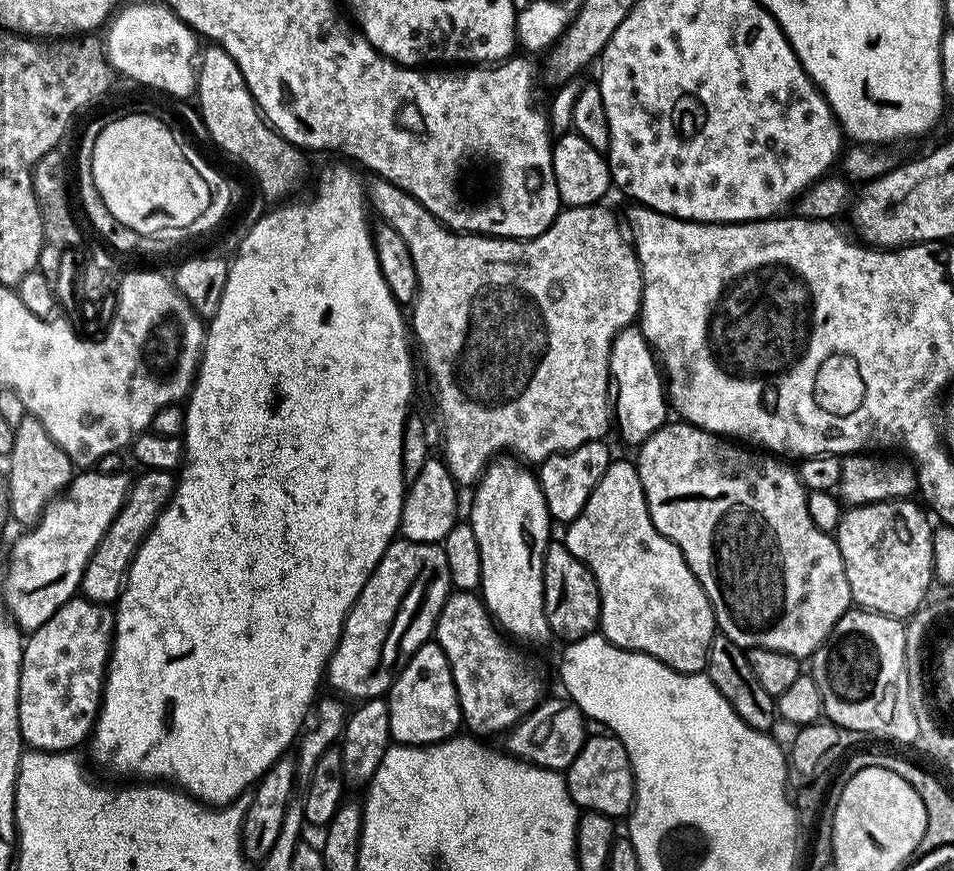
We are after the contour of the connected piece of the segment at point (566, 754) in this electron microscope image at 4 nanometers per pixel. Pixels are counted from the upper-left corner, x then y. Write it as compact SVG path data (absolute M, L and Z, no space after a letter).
M548 700L537 704L536 709L528 716L522 717L507 733L507 755L523 760L537 768L555 768L567 770L578 758L584 741L588 739L585 726L585 715L578 705L560 700Z

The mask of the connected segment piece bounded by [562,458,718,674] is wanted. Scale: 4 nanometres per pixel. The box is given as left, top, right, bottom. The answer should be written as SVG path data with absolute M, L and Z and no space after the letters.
M613 459L594 486L582 514L567 525L562 542L594 574L600 591L599 631L611 644L654 657L675 672L700 674L707 669L710 642L718 634L716 615L706 590L694 578L682 550L654 526L638 470L631 459Z

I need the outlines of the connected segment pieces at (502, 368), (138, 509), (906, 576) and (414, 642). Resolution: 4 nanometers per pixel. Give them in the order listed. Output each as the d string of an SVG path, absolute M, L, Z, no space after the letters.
M373 175L373 176L372 176L372 177L371 177L371 179L372 179L372 181L370 181L370 182L369 182L369 181L367 181L367 184L366 184L366 194L367 194L367 197L368 197L368 198L369 198L369 199L370 199L370 204L371 204L371 207L372 207L372 208L373 208L373 209L375 209L375 211L376 211L376 208L377 208L377 210L378 210L378 211L380 211L380 212L381 212L381 214L382 214L382 215L384 215L384 216L381 216L381 217L383 217L383 219L384 219L384 220L385 220L385 221L386 221L386 223L387 223L387 224L389 224L389 225L390 225L390 226L394 226L394 230L398 230L398 234L402 234L402 238L403 238L403 240L404 240L404 241L405 241L405 242L406 242L406 246L407 246L407 248L409 248L409 250L410 250L410 258L414 258L414 270L418 270L418 294L417 294L417 295L416 295L416 302L415 302L415 305L414 305L414 307L413 307L413 308L412 308L412 309L411 309L411 312L412 312L412 311L413 311L413 312L412 312L412 316L411 316L411 312L410 312L410 332L411 332L411 335L412 335L412 336L413 336L413 337L414 337L414 340L415 340L415 343L416 343L416 344L417 344L417 345L418 345L418 348L419 348L419 344L418 344L418 343L420 343L420 348L421 348L421 350L422 350L422 351L424 351L424 362L425 362L425 364L426 364L426 365L427 365L427 366L428 366L428 376L429 376L429 378L430 378L430 379L432 379L432 384L433 384L433 386L434 386L434 387L436 387L436 408L437 408L437 410L438 410L438 411L440 411L440 424L441 424L441 428L440 428L440 432L441 432L441 434L442 434L442 435L444 435L444 453L442 453L442 459L443 459L443 461L444 461L444 463L445 463L445 464L447 464L447 465L448 465L448 469L449 469L449 470L450 470L450 474L451 474L451 475L452 475L452 479L453 479L453 480L455 480L455 481L456 481L456 483L457 483L457 485L460 485L460 486L464 486L464 484L469 484L469 486L472 486L472 485L475 485L475 484L476 484L476 483L477 483L477 481L479 481L479 479L480 479L480 477L481 477L481 476L483 476L483 474L484 474L484 470L485 470L485 468L487 468L487 467L488 467L488 465L489 465L489 464L491 464L491 463L492 463L492 462L493 462L493 461L495 461L495 460L496 460L496 459L497 459L497 457L499 457L499 456L500 456L500 455L501 455L501 454L504 454L504 453L508 453L508 454L515 454L515 455L516 455L516 456L517 456L517 457L519 457L519 459L520 459L520 460L521 460L521 461L524 461L524 462L527 462L527 463L528 463L528 464L529 464L529 465L532 465L532 466L538 466L538 465L539 465L539 464L541 464L541 462L543 462L543 460L545 460L545 459L546 459L546 458L550 458L550 457L551 457L551 456L553 456L553 454L555 454L555 452L569 452L569 451L570 451L570 450L574 450L574 449L575 449L575 448L577 448L577 447L578 447L578 446L582 446L582 445L583 445L583 444L585 444L585 443L586 443L586 442L590 442L590 441L591 441L591 440L604 440L604 439L605 439L605 437L607 437L607 435L606 435L606 434L607 434L607 432L608 432L608 428L609 428L609 432L610 432L610 409L609 409L609 407L608 407L608 367L609 367L609 366L610 366L610 346L611 346L611 345L612 345L612 343L613 343L613 342L614 342L614 338L615 338L615 337L616 337L616 336L617 336L617 335L618 335L618 334L619 334L619 333L620 333L620 331L622 331L622 330L623 330L623 329L624 329L624 328L626 328L626 327L629 327L629 325L631 325L631 324L632 324L632 323L633 323L633 321L635 321L635 320L636 320L636 319L637 319L637 317L639 317L639 314L640 314L640 299L641 299L641 298L642 298L642 294L643 294L643 293L644 293L644 283L643 283L643 282L642 282L642 274L641 274L641 273L640 273L640 263L639 263L639 262L638 262L638 258L637 258L637 257L636 257L636 250L635 250L635 247L633 247L633 245L632 245L632 244L631 244L631 243L630 243L630 240L629 240L629 237L628 237L628 236L627 236L627 235L626 235L626 232L625 232L625 229L624 229L624 228L623 228L623 227L622 227L622 224L621 224L621 221L620 221L620 224L619 224L619 222L618 222L618 221L616 221L616 216L615 216L615 214L614 214L614 213L612 213L612 212L607 212L607 210L606 210L606 209L604 209L604 206L593 206L593 205L591 205L591 204L587 204L587 205L586 205L586 206L582 206L582 207L581 207L581 208L570 208L570 207L565 207L565 208L564 208L564 209L563 209L563 210L561 210L561 211L560 211L560 212L559 212L559 214L558 214L558 215L556 215L556 221L554 221L554 222L553 222L553 223L552 223L552 224L551 224L551 226L549 226L549 228L547 228L547 229L546 229L546 230L545 230L545 231L544 231L544 232L543 232L543 233L542 233L542 234L538 234L538 235L537 235L537 236L535 236L535 238L533 238L533 240L509 240L509 239L507 239L507 238L497 238L497 237L494 237L494 236L477 236L477 235L475 235L475 234L465 234L465 233L463 233L463 232L453 232L453 231L452 231L452 229L450 229L450 228L446 228L446 227L444 227L444 225L443 225L443 224L441 224L441 223L440 223L440 221L439 221L439 220L436 220L436 219L435 219L435 218L434 218L434 214L430 214L430 210L426 210L426 206L422 206L422 202L418 202L418 201L417 201L417 200L415 200L415 198L414 198L414 197L413 197L413 196L411 196L411 195L410 195L410 194L406 194L406 190L402 190L402 189L401 189L401 188L399 188L399 187L398 187L398 186L394 186L394 182L390 182L390 181L389 181L389 180L384 180L384 179L383 179L383 178L382 178L382 177L380 177L380 176L377 176L377 175Z
M150 468L139 474L141 476L137 480L131 481L128 497L124 499L120 513L114 518L114 522L110 522L102 542L98 542L96 552L90 558L90 562L82 574L80 592L83 599L93 600L95 604L112 606L120 599L120 591L124 588L128 568L132 565L132 556L140 548L140 543L146 538L157 518L160 517L160 512L176 488L177 477L166 470Z
M901 498L861 504L849 507L841 515L834 539L842 554L846 582L850 582L855 607L897 618L911 618L929 599L928 587L934 584L934 524L929 513L924 513L914 501Z
M393 539L374 574L370 574L366 586L362 586L362 594L358 594L354 606L348 612L340 643L328 660L326 684L336 691L333 693L349 692L356 702L383 697L410 657L433 639L438 614L453 591L450 566L446 566L446 554L440 544L416 544L413 540Z

